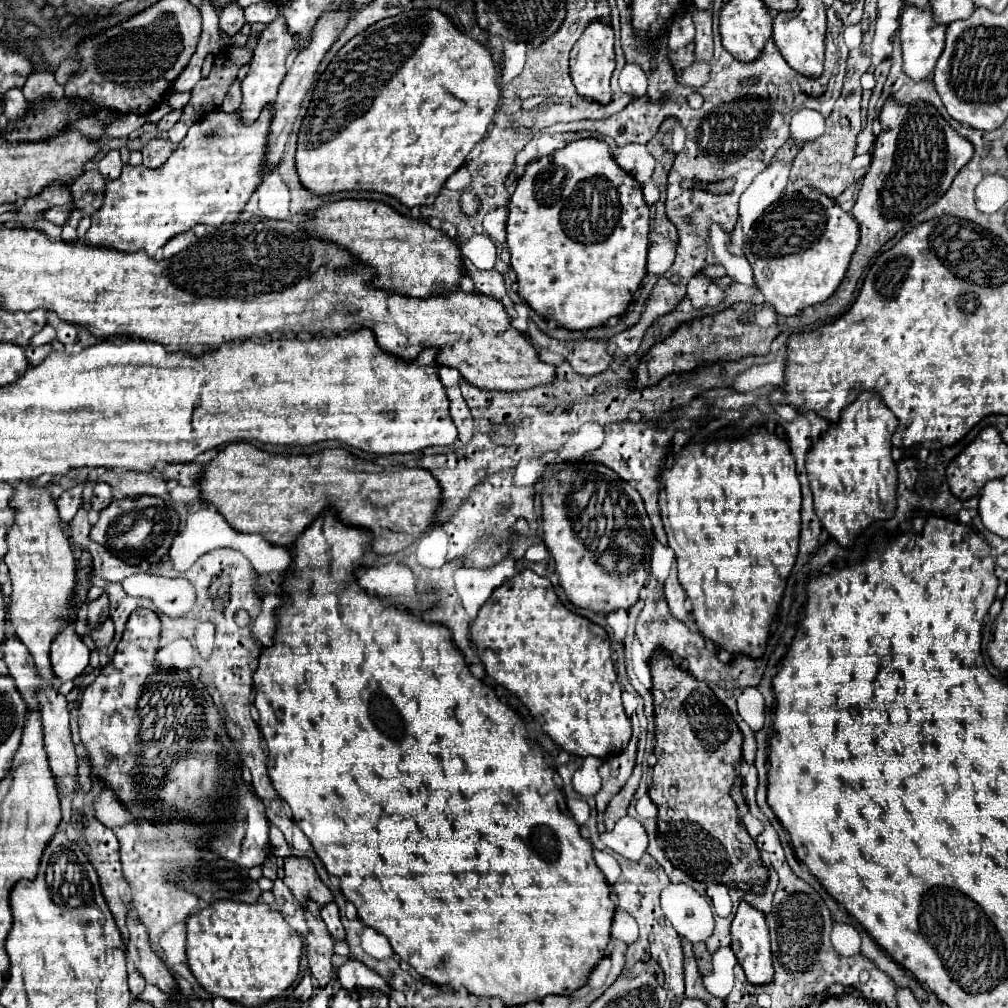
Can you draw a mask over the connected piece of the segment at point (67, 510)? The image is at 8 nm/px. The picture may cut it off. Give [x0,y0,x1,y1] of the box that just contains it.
[56,486,82,524]

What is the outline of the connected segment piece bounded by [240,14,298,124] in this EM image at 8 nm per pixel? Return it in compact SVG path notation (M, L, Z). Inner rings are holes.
M282 14L276 16L276 20L272 20L260 34L258 44L254 48L254 56L250 62L250 70L246 74L246 78L242 80L242 106L240 106L240 116L246 120L246 124L252 124L258 114L262 112L262 108L270 102L276 100L276 92L288 72L288 56L292 54L292 50L296 48L298 38L292 36L286 28L286 20Z

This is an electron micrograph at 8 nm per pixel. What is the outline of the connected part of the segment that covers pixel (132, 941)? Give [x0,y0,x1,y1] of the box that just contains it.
[126,908,178,994]

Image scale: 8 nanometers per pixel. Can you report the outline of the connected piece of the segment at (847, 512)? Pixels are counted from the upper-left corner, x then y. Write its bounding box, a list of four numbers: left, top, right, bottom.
[806,392,898,546]

